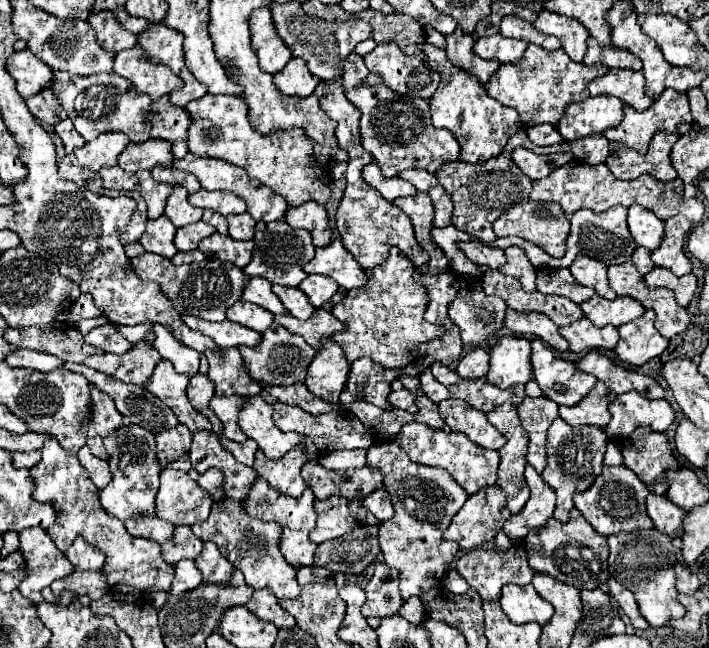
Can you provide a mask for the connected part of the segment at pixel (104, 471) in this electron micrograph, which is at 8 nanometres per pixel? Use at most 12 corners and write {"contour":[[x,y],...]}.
{"contour":[[87,446],[77,458],[87,468],[89,478],[101,490],[111,482],[109,464],[95,458]]}

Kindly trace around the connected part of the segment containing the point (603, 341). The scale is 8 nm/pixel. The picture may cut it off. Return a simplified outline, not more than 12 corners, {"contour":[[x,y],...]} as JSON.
{"contour":[[587,318],[561,326],[571,352],[615,348],[615,326],[593,326]]}

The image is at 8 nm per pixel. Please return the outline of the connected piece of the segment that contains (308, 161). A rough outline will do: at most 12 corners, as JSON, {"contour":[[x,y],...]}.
{"contour":[[239,96],[189,102],[191,154],[241,166],[289,206],[331,176],[301,130],[261,134]]}

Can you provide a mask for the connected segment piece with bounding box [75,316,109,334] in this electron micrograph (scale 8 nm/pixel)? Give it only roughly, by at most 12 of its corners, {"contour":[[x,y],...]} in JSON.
{"contour":[[105,316],[95,320],[79,320],[75,326],[81,334],[87,334],[99,324],[109,322]]}

